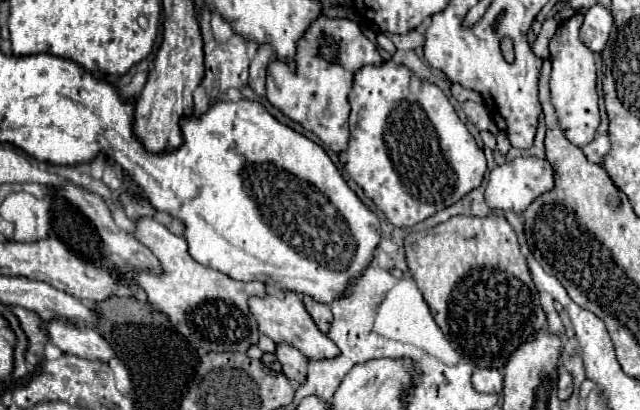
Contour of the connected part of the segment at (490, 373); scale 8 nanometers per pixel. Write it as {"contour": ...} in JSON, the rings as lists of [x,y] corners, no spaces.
{"contour":[[[483,368],[483,370],[475,370],[475,374],[471,376],[471,384],[475,386],[475,390],[483,394],[499,394],[503,388],[503,378],[499,370]]]}

